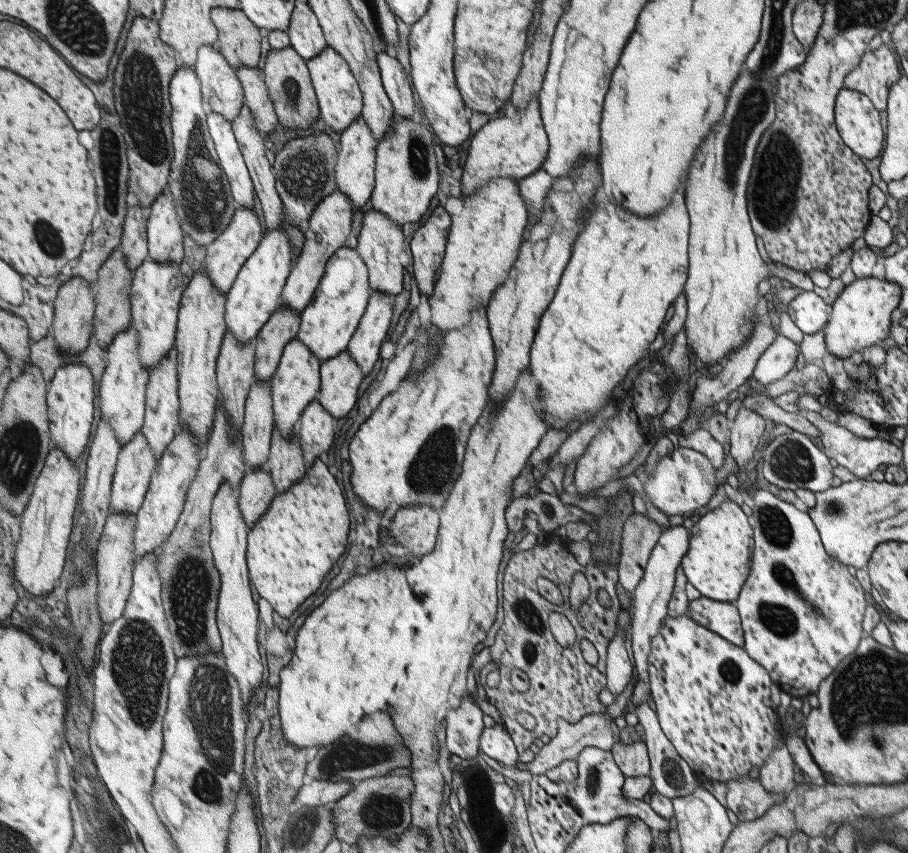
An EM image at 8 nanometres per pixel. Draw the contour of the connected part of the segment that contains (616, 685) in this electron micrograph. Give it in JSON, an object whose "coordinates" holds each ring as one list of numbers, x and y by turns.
{"coordinates":[[619,631,615,640,613,639,607,648,606,688,616,697,630,684,632,672,634,672,634,666,624,642,625,636,622,631]]}

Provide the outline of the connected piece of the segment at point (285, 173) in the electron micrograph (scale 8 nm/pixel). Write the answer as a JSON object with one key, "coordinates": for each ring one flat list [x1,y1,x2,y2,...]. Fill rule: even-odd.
{"coordinates":[[325,133,305,138,296,135,288,142,285,149,277,154,274,165,278,177,277,186,280,194,283,195,287,218,290,219,291,224,307,229,322,201,339,190,337,168,340,155,341,151,338,150,334,138]]}

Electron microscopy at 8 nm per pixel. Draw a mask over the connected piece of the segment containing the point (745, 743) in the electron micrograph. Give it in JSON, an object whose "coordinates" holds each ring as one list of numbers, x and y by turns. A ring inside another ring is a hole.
{"coordinates":[[686,615,679,618,666,616,658,634,652,639,651,647,651,699,656,704,661,729,675,746,677,754,694,772,712,781,728,782,746,776,754,766,762,768,771,752,783,744,776,730,778,714,774,712,776,706,770,698,772,680,767,669,752,660,743,647,728,642]]}

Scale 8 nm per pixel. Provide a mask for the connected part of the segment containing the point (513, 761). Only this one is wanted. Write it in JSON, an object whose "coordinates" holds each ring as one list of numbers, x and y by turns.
{"coordinates":[[501,725,483,727,480,735,479,750,497,760,502,766,512,768,517,765,519,752,508,731]]}

